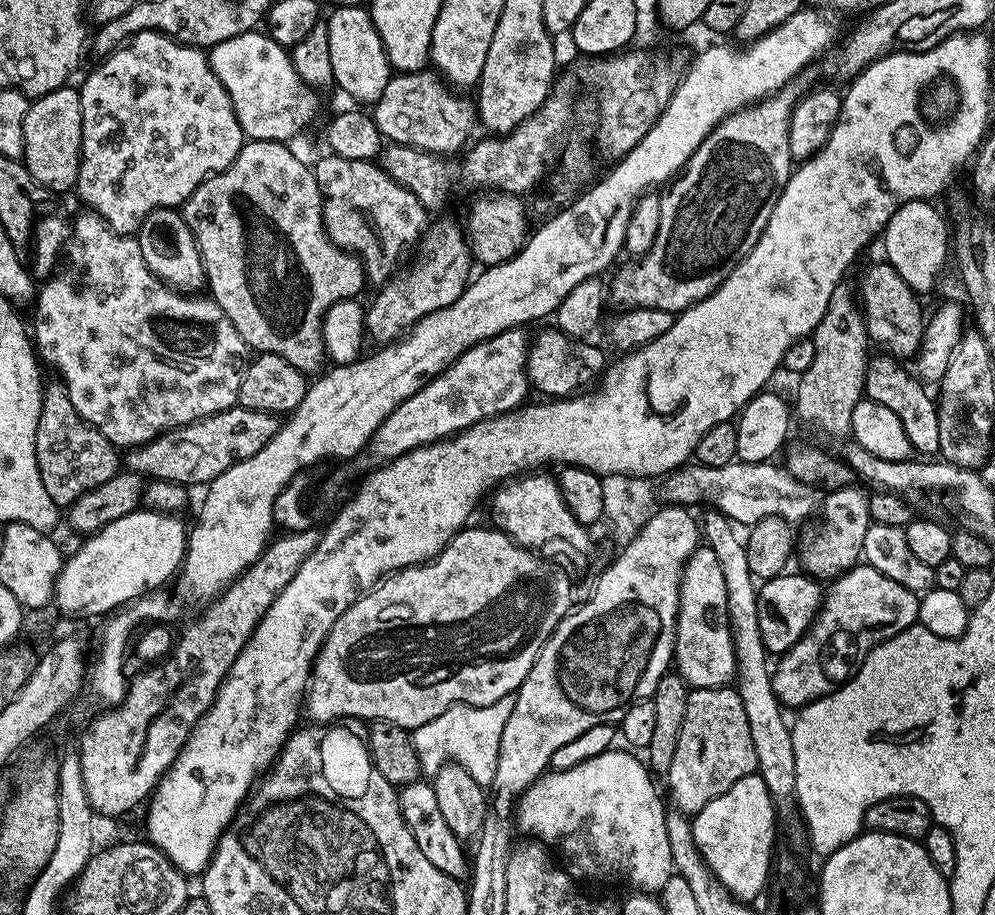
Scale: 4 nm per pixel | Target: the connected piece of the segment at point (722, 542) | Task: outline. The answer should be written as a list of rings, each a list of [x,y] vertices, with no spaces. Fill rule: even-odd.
[[[709,507],[708,513],[702,516],[702,540],[707,547],[714,550],[718,562],[722,566],[722,578],[726,580],[726,594],[728,595],[728,626],[732,629],[732,645],[736,655],[736,679],[734,687],[736,693],[742,698],[742,710],[746,710],[746,722],[750,722],[750,742],[754,742],[754,754],[756,755],[756,772],[766,782],[766,790],[770,790],[770,798],[777,813],[781,817],[788,816],[797,811],[796,803],[796,775],[794,774],[794,742],[792,741],[792,729],[789,721],[784,721],[786,715],[780,700],[772,690],[772,672],[770,671],[770,653],[764,647],[761,634],[758,630],[758,616],[756,614],[757,585],[750,566],[746,562],[745,541],[736,537],[737,529],[727,516],[723,516],[716,508]]]

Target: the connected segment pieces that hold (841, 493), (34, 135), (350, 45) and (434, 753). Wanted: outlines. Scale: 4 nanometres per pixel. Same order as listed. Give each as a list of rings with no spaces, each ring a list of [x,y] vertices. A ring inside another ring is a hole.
[[[856,484],[846,487],[831,489],[822,500],[822,516],[826,518],[825,524],[820,524],[810,529],[802,538],[802,548],[798,550],[798,560],[803,566],[801,568],[807,575],[819,580],[832,580],[841,573],[846,572],[859,563],[863,552],[861,550],[863,539],[866,538],[866,530],[869,529],[871,520],[869,518],[869,493],[863,488],[858,488]]]
[[[75,87],[55,88],[45,96],[35,97],[29,103],[22,126],[24,154],[22,163],[42,186],[51,192],[71,193],[76,186],[82,150],[82,102]]]
[[[359,3],[354,6],[336,6],[332,13],[327,13],[326,23],[328,26],[328,37],[330,38],[330,70],[332,71],[332,84],[340,87],[352,100],[357,100],[357,105],[371,106],[376,99],[386,90],[389,80],[394,75],[394,69],[388,63],[388,55],[382,46],[382,38],[372,21],[372,13],[367,7]]]
[[[499,700],[490,706],[455,704],[438,714],[438,718],[415,729],[411,733],[412,745],[416,747],[421,769],[425,773],[435,774],[442,762],[451,762],[470,774],[474,782],[481,786],[491,785],[498,770],[498,746],[502,742],[502,730],[506,726],[506,718],[510,718],[511,709],[508,700]]]

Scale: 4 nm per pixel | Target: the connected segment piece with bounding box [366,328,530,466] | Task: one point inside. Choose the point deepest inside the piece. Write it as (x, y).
(489, 379)

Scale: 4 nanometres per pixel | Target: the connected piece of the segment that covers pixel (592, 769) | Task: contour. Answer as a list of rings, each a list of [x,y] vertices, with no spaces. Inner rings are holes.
[[[609,750],[598,754],[594,758],[586,758],[586,762],[578,762],[578,766],[570,766],[570,770],[562,770],[557,772],[549,770],[535,780],[524,793],[520,795],[514,809],[514,824],[517,829],[524,831],[523,835],[528,838],[535,838],[541,844],[549,849],[560,851],[559,859],[562,861],[562,867],[569,876],[573,878],[581,878],[585,876],[588,880],[625,880],[629,884],[629,889],[637,892],[647,892],[649,894],[660,894],[663,887],[666,886],[667,880],[673,876],[674,869],[672,866],[672,855],[670,854],[670,834],[668,833],[668,812],[664,804],[660,801],[660,796],[656,793],[656,786],[652,782],[653,773],[646,767],[645,761],[640,760],[639,755],[633,754],[631,751],[616,752],[617,750]]]

